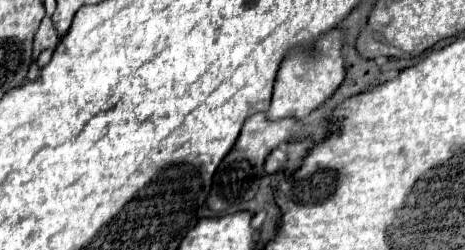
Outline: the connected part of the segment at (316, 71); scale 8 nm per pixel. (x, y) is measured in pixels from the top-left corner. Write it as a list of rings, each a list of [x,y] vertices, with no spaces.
[[[333,29],[325,37],[321,37],[311,51],[297,49],[295,53],[289,53],[289,57],[283,61],[277,73],[273,101],[267,111],[267,117],[271,121],[281,117],[307,117],[313,109],[323,105],[339,89],[339,85],[345,79],[345,73],[347,69],[343,57],[343,29]]]

